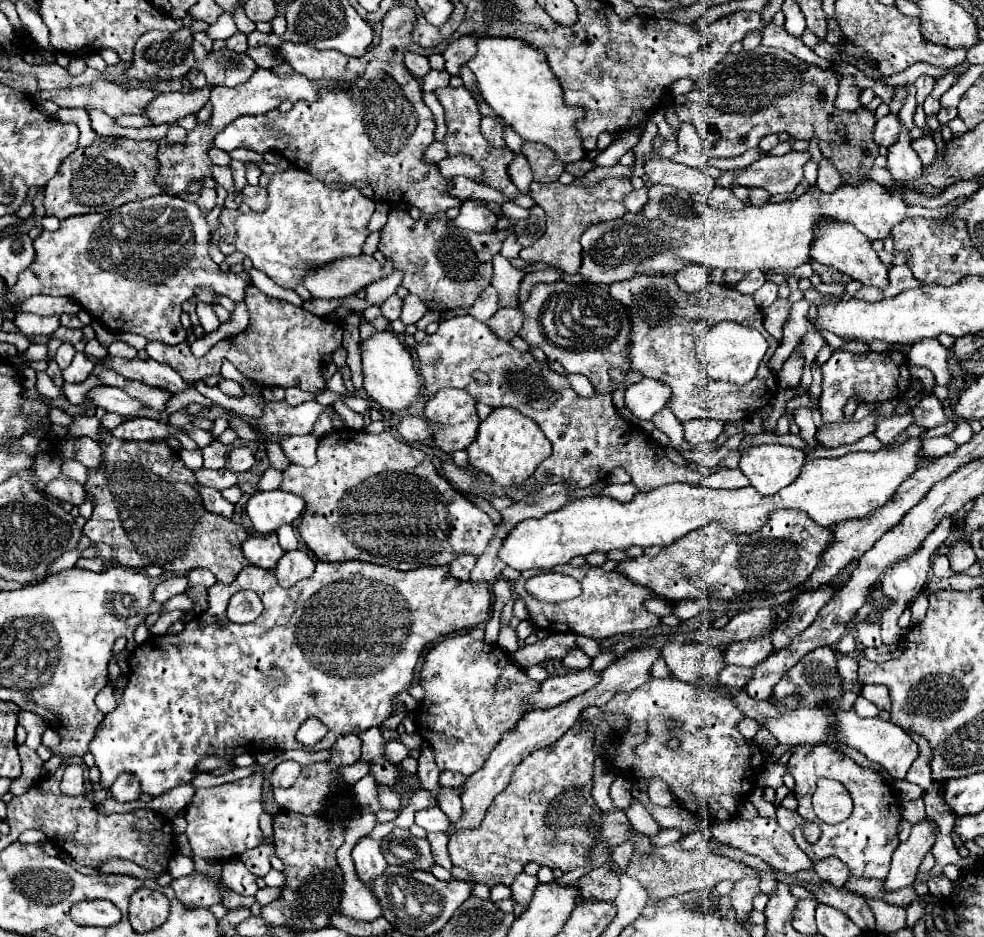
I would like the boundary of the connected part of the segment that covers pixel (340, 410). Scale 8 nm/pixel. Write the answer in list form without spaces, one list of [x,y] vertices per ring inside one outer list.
[[[336,401],[336,403],[334,403],[334,409],[336,409],[336,413],[344,419],[344,423],[346,423],[350,429],[362,429],[362,427],[364,427],[364,415],[362,415],[362,413],[356,413],[356,411],[348,409],[342,401]]]

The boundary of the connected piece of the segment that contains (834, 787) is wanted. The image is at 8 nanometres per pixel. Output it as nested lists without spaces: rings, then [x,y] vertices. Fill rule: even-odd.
[[[820,779],[812,803],[818,819],[824,823],[840,823],[852,813],[852,799],[840,781]]]

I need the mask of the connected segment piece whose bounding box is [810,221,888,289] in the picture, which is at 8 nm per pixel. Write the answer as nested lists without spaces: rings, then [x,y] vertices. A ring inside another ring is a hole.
[[[826,221],[824,225],[820,225],[816,239],[810,247],[810,255],[814,261],[828,265],[840,273],[846,273],[852,279],[860,281],[862,285],[872,285],[872,287],[880,287],[880,289],[888,287],[888,267],[884,263],[880,263],[872,245],[852,225],[836,223],[836,221]]]

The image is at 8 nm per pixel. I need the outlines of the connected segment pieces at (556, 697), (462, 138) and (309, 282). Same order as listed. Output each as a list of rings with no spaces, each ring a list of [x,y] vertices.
[[[594,669],[570,671],[570,673],[560,675],[560,677],[550,677],[542,683],[542,687],[540,687],[542,691],[538,691],[530,697],[530,707],[532,709],[556,707],[556,705],[588,691],[598,681],[600,681],[600,673],[596,673]]]
[[[444,87],[444,89],[436,89],[434,91],[438,95],[440,105],[446,111],[446,127],[448,127],[448,135],[444,139],[444,143],[448,145],[448,155],[468,155],[472,157],[482,169],[484,169],[484,179],[486,185],[502,191],[506,197],[516,197],[518,189],[512,185],[510,177],[508,177],[508,165],[514,157],[514,153],[510,149],[494,149],[480,133],[480,111],[478,105],[472,97],[472,93],[466,87]]]
[[[344,257],[332,261],[332,265],[310,269],[304,275],[302,285],[316,299],[342,299],[378,281],[380,273],[382,267],[378,261],[374,261],[374,257]]]

